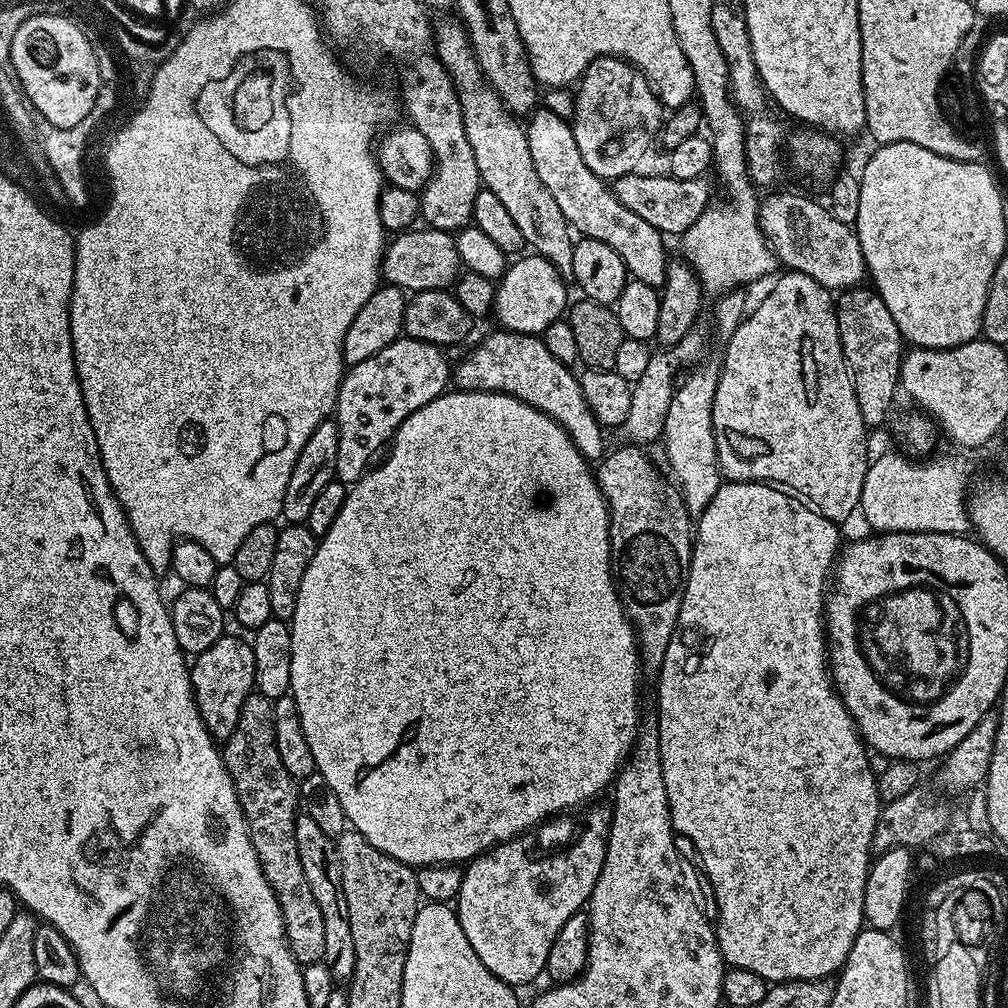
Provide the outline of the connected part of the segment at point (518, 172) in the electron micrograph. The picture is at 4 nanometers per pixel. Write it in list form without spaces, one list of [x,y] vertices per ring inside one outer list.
[[[437,23],[434,28],[434,51],[450,74],[460,96],[462,122],[466,126],[466,138],[470,138],[470,150],[474,150],[475,169],[481,185],[493,192],[502,201],[502,206],[506,206],[510,218],[514,218],[518,230],[522,230],[525,245],[535,255],[546,257],[560,271],[561,276],[571,277],[573,229],[562,210],[558,210],[558,202],[554,202],[550,190],[542,186],[538,170],[534,170],[534,158],[530,158],[525,125],[513,117],[495,92],[486,87],[484,75],[480,72],[476,55],[472,53],[472,43],[463,24]]]

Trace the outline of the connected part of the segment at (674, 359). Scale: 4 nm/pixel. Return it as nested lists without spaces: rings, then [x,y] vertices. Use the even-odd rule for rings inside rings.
[[[693,330],[690,334],[686,334],[686,338],[682,338],[682,342],[678,342],[676,347],[671,349],[670,354],[665,354],[660,350],[653,351],[650,366],[646,366],[646,371],[642,373],[642,378],[638,383],[632,385],[630,414],[626,414],[626,422],[622,422],[618,429],[618,435],[624,439],[621,441],[632,446],[648,446],[651,440],[661,439],[667,408],[670,406],[674,385],[678,380],[676,371],[683,364],[695,365],[705,355],[704,338],[706,342],[706,336],[703,336],[700,330]],[[663,354],[668,356],[663,356]]]

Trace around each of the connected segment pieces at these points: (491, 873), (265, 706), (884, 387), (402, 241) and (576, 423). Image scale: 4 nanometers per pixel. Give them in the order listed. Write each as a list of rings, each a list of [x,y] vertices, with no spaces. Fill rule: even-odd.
[[[596,806],[583,809],[584,824],[575,820],[572,814],[554,816],[467,861],[454,911],[462,926],[462,934],[466,934],[466,942],[470,942],[470,946],[474,946],[474,954],[482,958],[482,966],[502,982],[521,986],[542,976],[548,966],[550,946],[554,946],[554,938],[558,938],[558,930],[566,926],[566,918],[581,911],[592,897],[594,882],[598,882],[598,874],[602,874],[602,862],[606,858],[610,823],[607,807],[592,807]]]
[[[253,691],[241,707],[241,716],[238,718],[233,733],[223,745],[222,755],[230,778],[234,782],[238,802],[244,811],[244,817],[248,823],[248,833],[252,839],[254,850],[258,854],[258,862],[280,903],[288,949],[292,951],[292,957],[301,966],[305,966],[323,961],[324,958],[326,942],[322,927],[322,910],[318,910],[318,902],[314,902],[314,893],[310,891],[310,882],[306,882],[306,874],[302,874],[302,861],[298,859],[298,842],[294,842],[294,822],[298,815],[298,784],[292,779],[286,766],[282,766],[282,758],[278,758],[278,746],[274,742],[274,710],[272,706],[273,701],[265,698],[261,692]]]
[[[859,286],[849,288],[839,293],[835,301],[836,317],[838,318],[838,334],[842,342],[844,357],[848,363],[848,371],[852,373],[854,394],[858,398],[858,410],[862,410],[864,426],[869,430],[880,428],[892,403],[896,400],[896,392],[900,388],[900,361],[906,351],[906,341],[901,336],[898,326],[894,326],[894,318],[890,310],[886,310],[886,302],[871,287]]]
[[[416,226],[406,232],[397,232],[387,241],[382,257],[382,276],[389,285],[409,293],[426,290],[451,289],[460,275],[462,265],[453,233],[437,228]]]
[[[495,331],[490,333],[457,368],[455,365],[455,387],[466,392],[505,392],[510,394],[514,398],[534,406],[534,410],[542,410],[542,414],[554,418],[558,422],[558,426],[562,426],[562,430],[566,430],[566,434],[583,456],[587,452],[606,452],[605,429],[598,422],[598,418],[594,418],[590,406],[586,406],[586,398],[582,398],[582,386],[577,373],[575,371],[572,373],[573,369],[569,365],[558,362],[558,358],[554,358],[554,354],[550,354],[550,350],[546,350],[544,341],[539,335],[527,336],[521,332]]]

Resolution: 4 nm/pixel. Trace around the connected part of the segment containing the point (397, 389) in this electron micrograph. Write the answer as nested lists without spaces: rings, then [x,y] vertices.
[[[397,338],[390,342],[385,349],[378,350],[372,357],[358,362],[345,371],[344,379],[340,382],[340,393],[336,399],[334,413],[334,419],[338,426],[337,481],[351,486],[357,480],[361,480],[364,473],[373,467],[377,457],[389,447],[398,426],[402,426],[402,422],[406,422],[406,418],[410,414],[414,414],[414,410],[426,406],[426,402],[434,402],[434,398],[438,398],[446,391],[450,384],[450,364],[448,368],[448,360],[444,357],[444,352],[445,349],[438,344]]]

